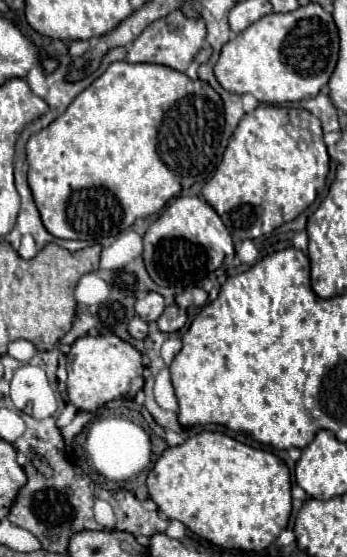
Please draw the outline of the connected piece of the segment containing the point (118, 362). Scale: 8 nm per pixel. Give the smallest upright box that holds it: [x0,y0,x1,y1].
[67,333,143,411]

